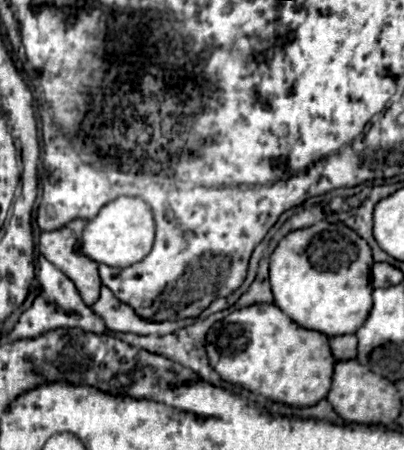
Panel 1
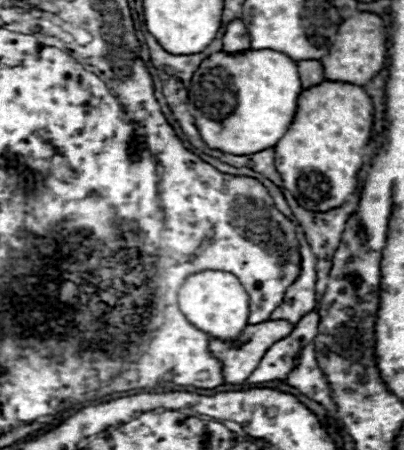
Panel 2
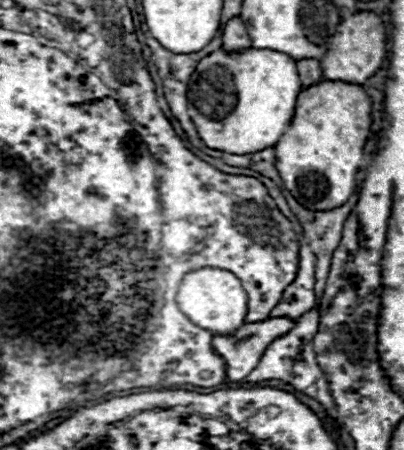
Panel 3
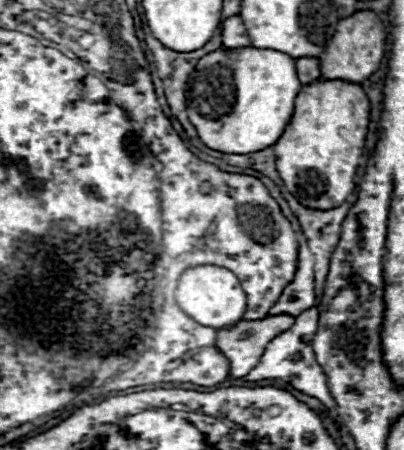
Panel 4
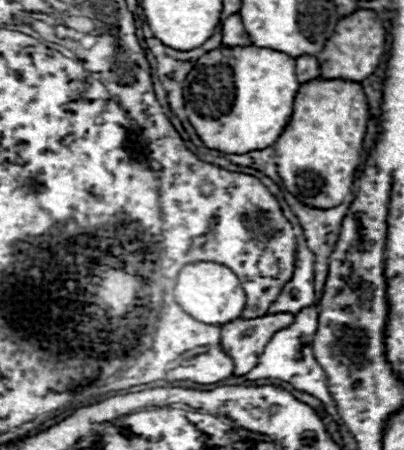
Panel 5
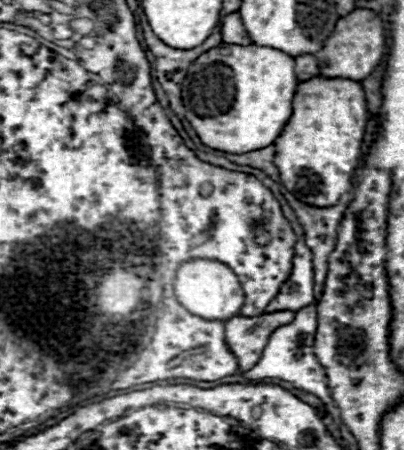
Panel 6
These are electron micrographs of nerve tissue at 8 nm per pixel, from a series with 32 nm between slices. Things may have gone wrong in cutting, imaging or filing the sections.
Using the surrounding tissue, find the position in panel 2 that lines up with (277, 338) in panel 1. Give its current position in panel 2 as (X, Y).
(308, 141)

